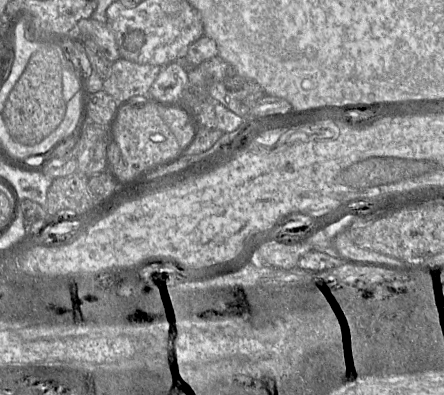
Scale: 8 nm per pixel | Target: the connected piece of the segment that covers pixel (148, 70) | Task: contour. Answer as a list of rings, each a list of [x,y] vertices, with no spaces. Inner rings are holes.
[[[120,58],[111,64],[109,74],[103,80],[103,90],[117,102],[142,98],[148,94],[161,68]]]

